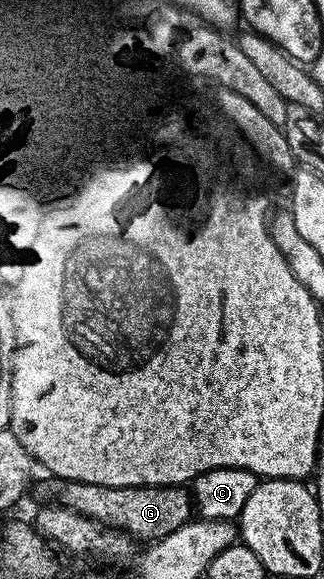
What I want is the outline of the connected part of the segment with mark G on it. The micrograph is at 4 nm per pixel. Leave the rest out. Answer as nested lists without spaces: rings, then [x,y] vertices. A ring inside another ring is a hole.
[[[45,478],[38,484],[38,492],[42,496],[50,496],[51,501],[57,502],[64,508],[71,508],[81,516],[87,516],[89,520],[95,520],[106,528],[117,528],[119,532],[126,533],[135,541],[153,542],[172,534],[172,530],[180,530],[180,526],[190,523],[192,513],[195,511],[191,493],[182,486],[169,488],[109,488],[108,486],[96,486],[88,482],[76,482],[75,480],[60,480],[57,478]]]

